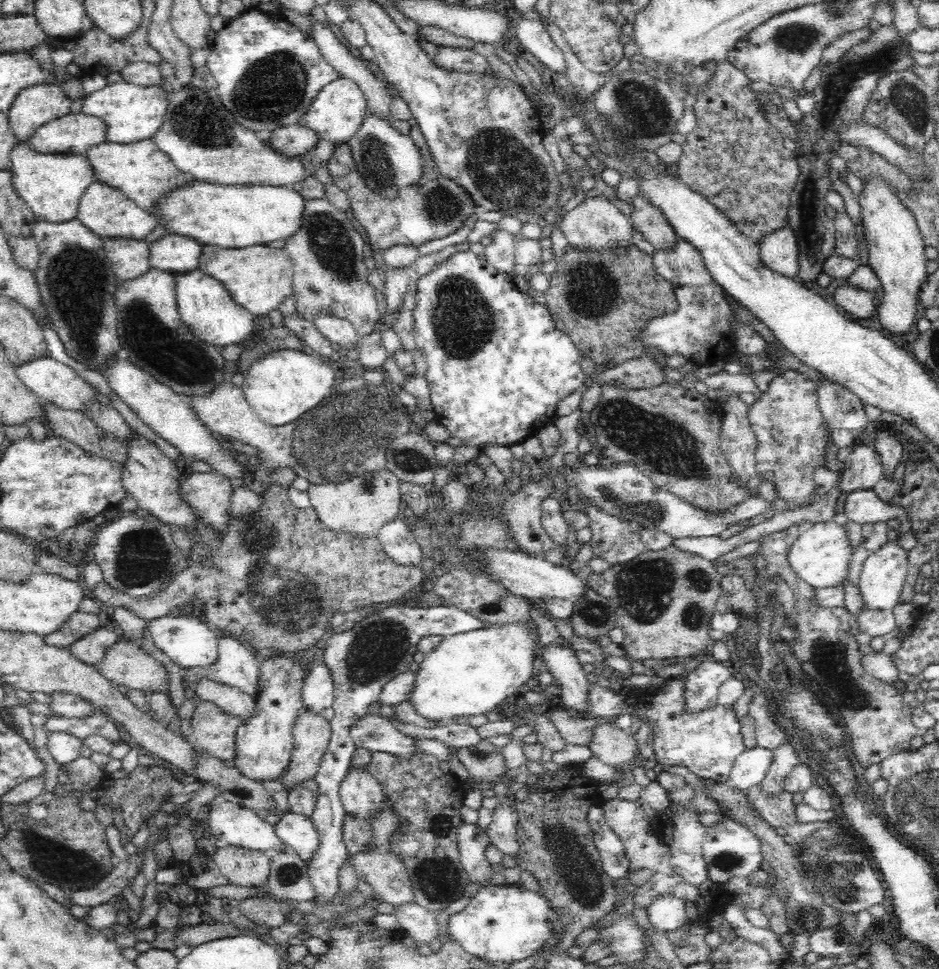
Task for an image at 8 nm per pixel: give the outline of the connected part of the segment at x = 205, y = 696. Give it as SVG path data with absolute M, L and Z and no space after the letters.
M208 678L202 679L195 694L198 698L212 702L223 712L242 722L252 720L254 712L256 712L255 698L234 689L232 686L212 682Z

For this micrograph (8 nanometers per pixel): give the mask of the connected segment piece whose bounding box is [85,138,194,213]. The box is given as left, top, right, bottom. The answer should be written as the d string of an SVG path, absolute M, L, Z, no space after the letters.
M153 138L130 144L104 142L90 146L85 155L86 160L90 161L91 168L94 169L94 180L122 191L127 198L130 198L130 201L148 213L152 212L155 203L158 203L167 191L194 180L178 169L166 153L158 149Z

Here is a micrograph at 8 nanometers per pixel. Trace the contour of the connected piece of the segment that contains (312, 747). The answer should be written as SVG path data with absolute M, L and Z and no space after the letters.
M303 709L293 727L293 754L275 787L292 791L298 784L314 779L332 736L330 722L321 714Z

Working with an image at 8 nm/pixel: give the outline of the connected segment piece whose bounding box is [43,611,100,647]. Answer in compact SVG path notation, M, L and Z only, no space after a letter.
M82 611L74 612L64 622L64 626L60 626L52 634L43 636L44 643L48 646L69 647L76 640L84 638L86 634L90 634L95 627L99 626L99 622L97 614Z

